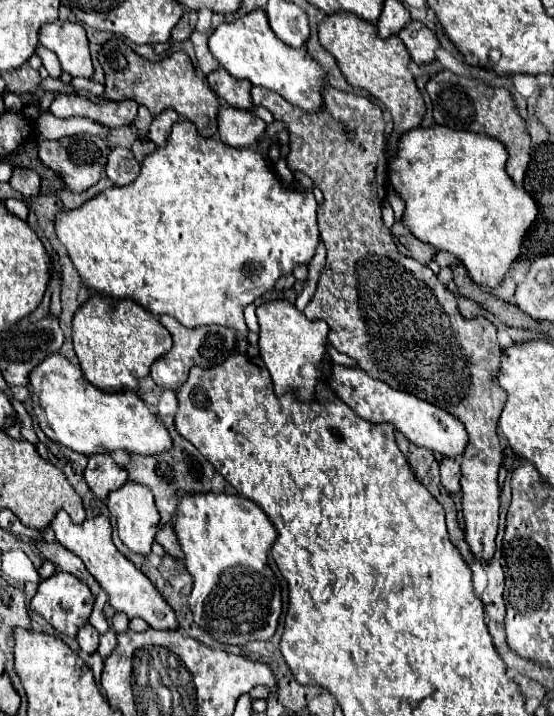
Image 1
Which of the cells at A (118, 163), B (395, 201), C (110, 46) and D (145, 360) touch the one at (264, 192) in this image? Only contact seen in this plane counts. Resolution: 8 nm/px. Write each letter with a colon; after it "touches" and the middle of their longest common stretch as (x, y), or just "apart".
A: touches (130, 182)
B: apart
C: touches (197, 129)
D: touches (131, 300)

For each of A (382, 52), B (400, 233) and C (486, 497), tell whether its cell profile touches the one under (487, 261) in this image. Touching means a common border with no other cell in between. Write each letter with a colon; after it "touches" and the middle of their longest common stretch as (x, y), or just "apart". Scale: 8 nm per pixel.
A: touches (410, 128)
B: touches (417, 237)
C: touches (388, 173)

